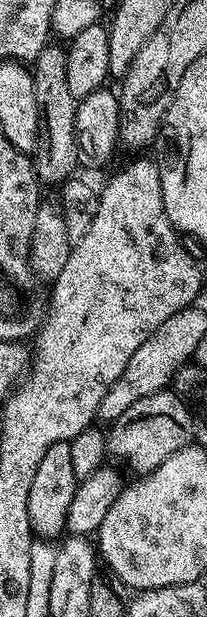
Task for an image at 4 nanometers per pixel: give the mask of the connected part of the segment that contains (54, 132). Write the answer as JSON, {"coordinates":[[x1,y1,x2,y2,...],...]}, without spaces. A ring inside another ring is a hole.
{"coordinates":[[52,43,45,44,42,52,35,54,34,76,38,94,38,113,44,116,44,134,38,137,38,148,34,153,36,176,41,182,64,181,72,173,76,160,81,160,80,142,76,139,76,107,78,98,70,92,66,79,68,54]]}

